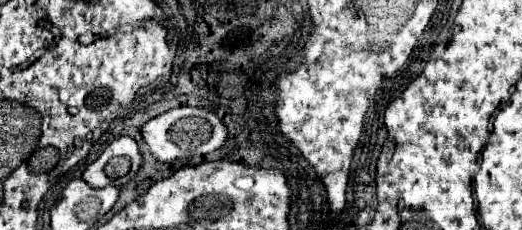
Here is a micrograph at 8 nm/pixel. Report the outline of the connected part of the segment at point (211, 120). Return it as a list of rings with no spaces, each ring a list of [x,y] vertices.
[[[178,107],[178,109],[170,109],[170,111],[150,119],[142,127],[142,135],[144,135],[144,141],[148,143],[152,155],[162,163],[170,163],[170,161],[176,161],[182,157],[204,157],[206,153],[216,151],[218,147],[222,147],[224,139],[228,137],[228,131],[226,131],[222,119],[208,109]]]

